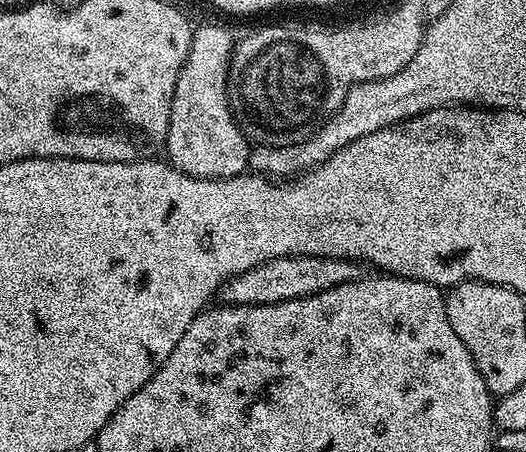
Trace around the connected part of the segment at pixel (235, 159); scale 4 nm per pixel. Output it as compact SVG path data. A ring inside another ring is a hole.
M207 23L204 27L196 26L191 32L189 53L185 57L185 65L181 65L177 89L173 93L165 152L167 151L166 158L172 167L193 177L228 179L244 174L251 161L249 141L235 123L231 103L227 100L227 74L231 71L231 54L235 51L236 42L236 36L231 36L225 28L218 27L215 23Z

